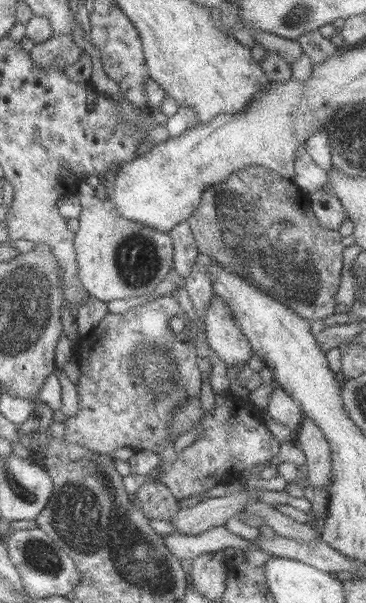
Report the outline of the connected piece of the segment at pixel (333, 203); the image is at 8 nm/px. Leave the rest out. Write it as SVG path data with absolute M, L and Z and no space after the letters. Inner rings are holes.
M318 190L308 196L314 217L328 229L338 230L347 219L346 211L341 201L331 192Z

